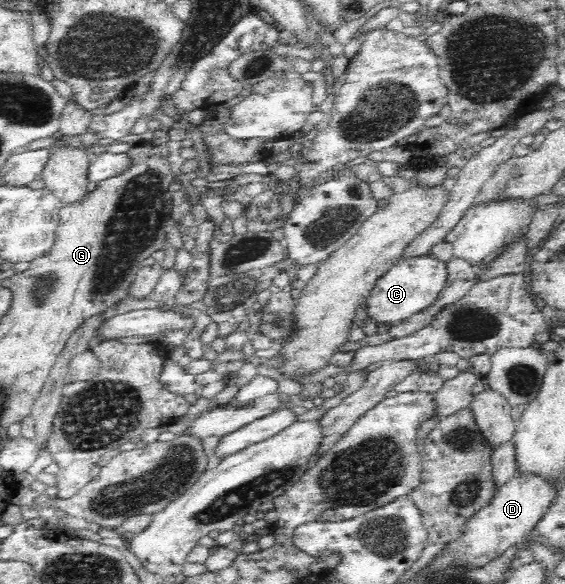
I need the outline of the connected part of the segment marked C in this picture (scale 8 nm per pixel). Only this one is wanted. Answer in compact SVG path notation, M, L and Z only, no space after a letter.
M434 255L410 257L400 259L394 264L374 285L367 297L366 312L368 317L376 322L384 321L396 325L416 313L420 313L432 305L448 279L448 266L446 261L436 259Z

